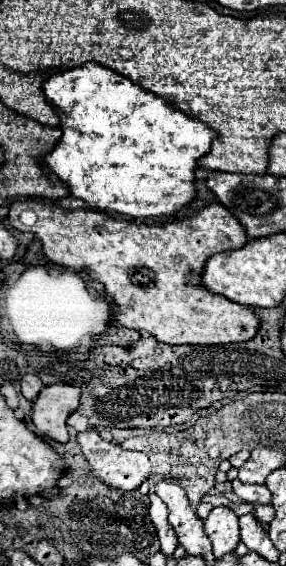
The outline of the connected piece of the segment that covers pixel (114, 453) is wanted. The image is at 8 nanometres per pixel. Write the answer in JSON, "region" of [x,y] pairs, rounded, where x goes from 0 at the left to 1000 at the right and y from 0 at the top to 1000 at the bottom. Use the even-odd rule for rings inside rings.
{"region":[[[332,758],[269,765],[269,779],[325,825],[325,839],[402,864],[486,864],[528,836],[528,818],[507,800],[437,797],[423,786],[353,776]]]}

